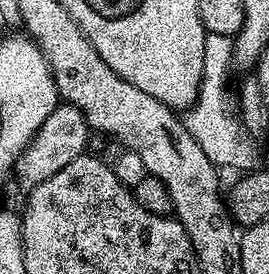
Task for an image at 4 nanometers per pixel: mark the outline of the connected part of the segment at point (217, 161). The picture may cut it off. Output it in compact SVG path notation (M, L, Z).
M205 33L204 36L204 71L202 72L202 84L200 91L196 97L193 106L188 107L186 117L183 119L184 127L190 132L190 136L194 136L194 140L198 140L198 144L202 147L202 152L206 152L206 156L210 156L210 160L218 168L229 166L232 170L240 170L236 172L248 172L253 169L252 163L252 145L253 139L246 133L237 111L234 109L234 102L228 99L228 68L234 64L234 42L232 38L226 36L218 36L217 34Z

